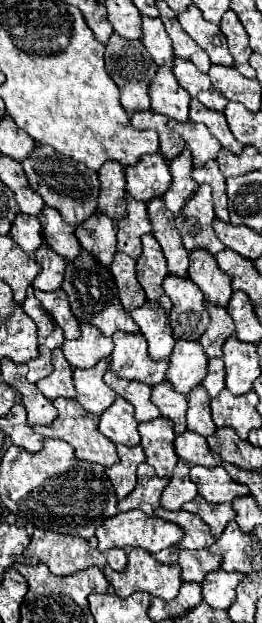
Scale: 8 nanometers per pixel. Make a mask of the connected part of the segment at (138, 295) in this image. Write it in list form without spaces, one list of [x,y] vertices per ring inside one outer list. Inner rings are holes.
[[[116,253],[114,255],[114,261],[110,265],[110,271],[114,275],[114,281],[116,281],[116,287],[120,291],[120,301],[124,305],[126,311],[132,311],[140,305],[144,305],[146,301],[146,295],[136,279],[136,271],[134,271],[134,259],[124,255],[124,253]]]

